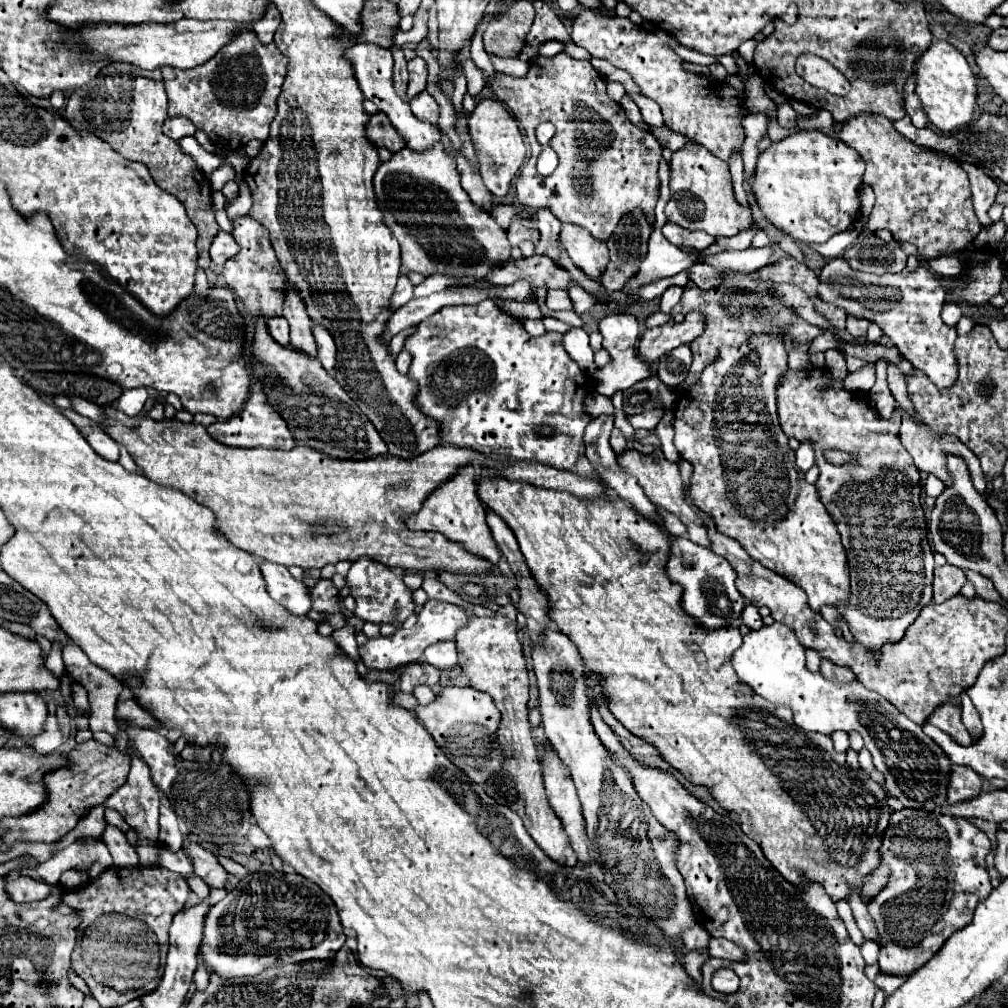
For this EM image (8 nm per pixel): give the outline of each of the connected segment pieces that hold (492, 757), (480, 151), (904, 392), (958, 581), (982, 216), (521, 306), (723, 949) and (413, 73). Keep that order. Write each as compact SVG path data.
M442 687L436 693L436 699L424 707L416 707L414 715L434 737L444 755L476 783L484 783L500 769L502 753L494 743L494 731L498 729L500 713L490 695L470 687Z
M482 99L476 105L474 113L470 115L468 133L472 137L474 151L480 163L480 173L482 173L486 187L496 197L504 197L510 191L510 183L526 159L526 147L524 147L524 139L522 139L516 119L510 115L510 111L502 103L492 101L492 99Z
M888 361L888 387L898 403L898 407L902 407L910 417L916 415L916 409L914 409L914 403L910 401L908 397L908 389L906 389L906 379L904 379L904 373Z
M942 565L934 569L934 601L942 603L954 593L960 593L962 585L966 583L966 575L962 569L954 569L954 565Z
M962 163L962 167L966 169L968 177L970 177L970 185L972 185L972 203L974 203L974 211L976 217L980 221L982 227L990 227L994 221L988 217L988 209L996 199L998 193L998 185L996 181L986 175L982 169L978 169L976 165L966 165Z
M494 299L497 306L517 319L530 318L530 319L543 319L544 315L540 311L538 304L529 302L518 302L504 299Z
M710 939L710 955L730 961L746 961L746 951L740 945L724 939Z
M414 57L412 61L408 61L408 71L410 71L410 81L408 81L408 99L416 97L418 93L422 93L426 89L426 63L420 57Z

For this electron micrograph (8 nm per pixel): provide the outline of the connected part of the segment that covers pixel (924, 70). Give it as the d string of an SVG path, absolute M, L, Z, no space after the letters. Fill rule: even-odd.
M934 41L922 57L914 63L916 89L914 93L920 97L922 111L928 115L930 125L936 129L950 133L962 125L968 125L974 115L972 107L976 103L976 77L970 71L966 57L946 41Z

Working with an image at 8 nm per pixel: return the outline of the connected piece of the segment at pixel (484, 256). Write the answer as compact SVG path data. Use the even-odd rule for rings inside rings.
M436 141L430 149L414 151L402 149L394 157L382 163L374 175L374 191L378 207L384 213L386 225L392 229L394 237L402 249L402 265L418 273L448 273L448 275L472 275L482 279L494 263L510 257L510 241L506 231L494 221L494 217L472 203L468 193L460 185L460 175L456 171L456 161L446 153L442 141Z

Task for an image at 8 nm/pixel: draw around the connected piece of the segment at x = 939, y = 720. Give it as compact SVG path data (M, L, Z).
M946 703L946 705L942 705L940 709L936 709L936 711L930 715L928 721L930 721L932 725L940 727L944 733L948 733L948 735L950 735L954 741L958 741L960 745L964 745L964 747L972 745L970 733L968 733L968 729L966 729L966 727L962 725L962 721L960 721L960 707Z

